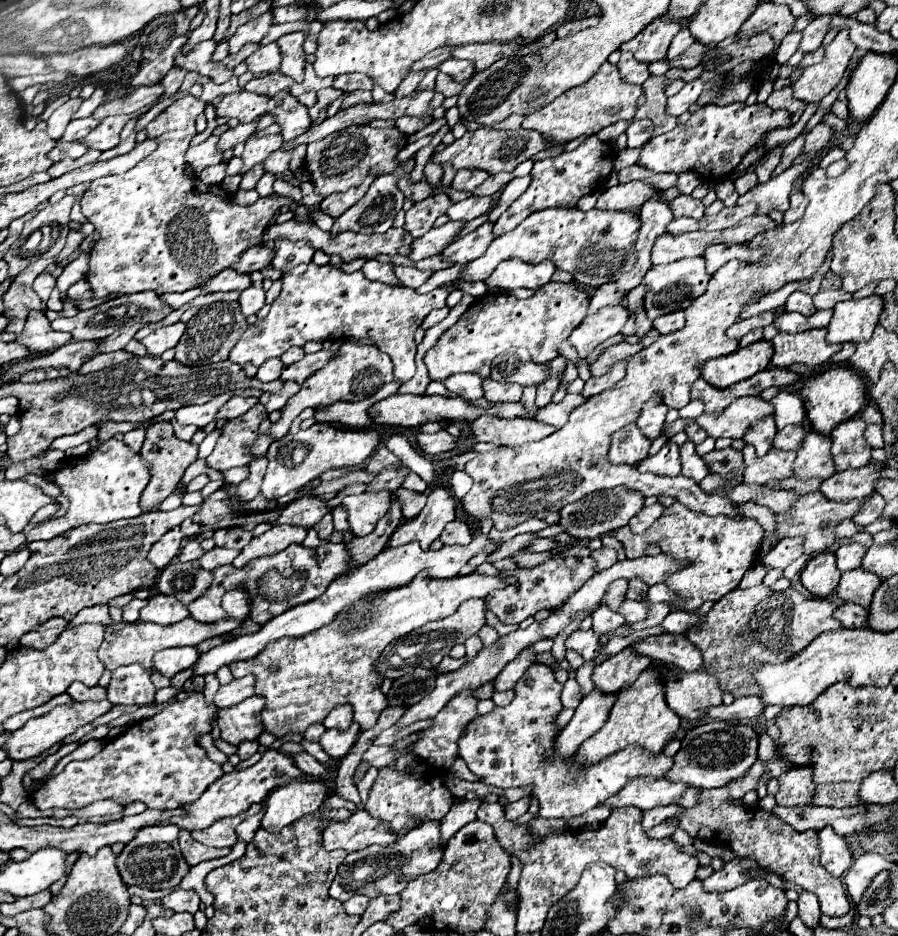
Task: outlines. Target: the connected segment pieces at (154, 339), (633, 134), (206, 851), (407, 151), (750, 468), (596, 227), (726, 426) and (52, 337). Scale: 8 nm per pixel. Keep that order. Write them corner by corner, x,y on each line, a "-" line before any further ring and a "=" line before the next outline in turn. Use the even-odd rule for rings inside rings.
177,321
173,325
167,325
167,327
159,327
155,329
151,335
147,335
141,343
147,347
147,353
149,355
163,355
167,349
173,349
177,345
177,341
181,339
185,331
185,323
=
649,119
633,121
627,129
627,147
641,147
651,139
653,123
=
181,829
179,831
179,847
181,847
181,853
183,857
187,859
189,865
197,865
201,861
209,861
209,859
215,859
215,857
225,857
229,855
231,849
217,849
217,847
207,847
203,843
197,843
189,831
=
433,135
425,136
424,138
421,138
417,140
414,143
409,143
405,148
403,148
397,155
397,160
399,162
403,162
407,159
410,159
415,156
415,153
421,149
422,147
425,147
428,145
433,138
=
751,445
743,447
743,457
745,457
745,477
743,483
759,483
759,485
767,485
769,481
775,479
787,479
791,477
791,469
793,469
793,459
795,459
795,451
777,451
771,449
771,453
767,453
765,457
757,457
=
545,209
527,217
513,231
493,239
483,257
471,261
465,267
461,279
485,281
493,269
507,259
521,259
525,263
553,261
557,269
573,273
575,283
587,287
601,287
613,283
617,275
633,269
637,253
635,241
641,227
641,219
631,211
581,211
573,209
=
743,397
739,401
733,401
731,407
723,411
723,415
711,417
709,413
703,413
695,421
713,439
719,439
719,437
743,439
749,427
755,421
765,419
767,415
773,415
773,405
769,401
761,397
=
29,311
25,329
17,335
17,341
27,345
33,351
49,353
67,341
71,341
71,333
59,333
51,329
51,321
45,317
43,311

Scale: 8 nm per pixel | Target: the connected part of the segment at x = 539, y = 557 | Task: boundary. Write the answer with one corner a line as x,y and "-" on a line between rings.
519,550
515,552
512,557
516,560
519,566
521,565
521,567
531,568
551,558
552,553
551,552
529,553
526,552
525,550

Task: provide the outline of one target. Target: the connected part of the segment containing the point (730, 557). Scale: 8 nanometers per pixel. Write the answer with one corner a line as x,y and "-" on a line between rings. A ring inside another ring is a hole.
673,503
669,509
665,509
663,515
641,535
631,533
627,525
613,531
613,535
623,543
627,559
643,557
647,545
657,543
663,553
675,559
691,561
687,569
673,573
665,581
665,585
679,595
679,605
671,605
671,609
683,611
697,609
705,601
719,601
729,591
737,589
745,571
757,563
757,547
763,539
763,533
763,527
753,519
731,521
727,517
707,517
703,513
689,511
685,505
679,503

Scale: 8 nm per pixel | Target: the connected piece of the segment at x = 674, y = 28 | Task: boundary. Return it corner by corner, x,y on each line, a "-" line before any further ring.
655,19
651,25
647,25
637,37
623,43
619,51
631,51
637,61
641,63
653,63
665,59
665,53
671,45
671,39
681,31
679,21
671,19

